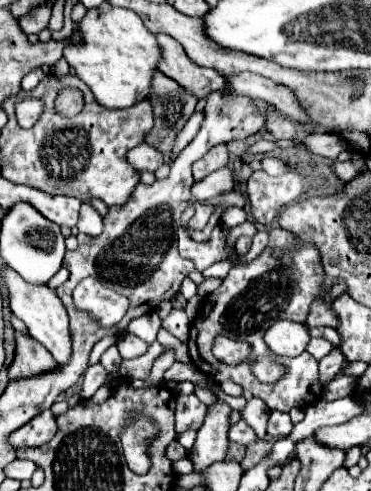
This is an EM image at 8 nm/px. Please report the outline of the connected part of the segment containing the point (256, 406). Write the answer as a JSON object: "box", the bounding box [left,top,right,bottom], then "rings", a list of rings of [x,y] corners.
{"box":[241,399,269,437],"rings":[[[251,399],[247,401],[247,407],[241,411],[241,417],[255,429],[257,437],[265,437],[265,429],[267,429],[267,419],[269,419],[269,409],[263,405],[261,399]]]}

